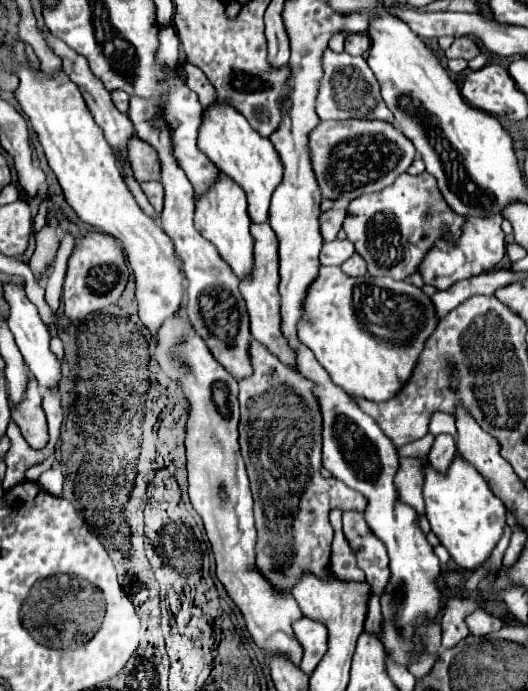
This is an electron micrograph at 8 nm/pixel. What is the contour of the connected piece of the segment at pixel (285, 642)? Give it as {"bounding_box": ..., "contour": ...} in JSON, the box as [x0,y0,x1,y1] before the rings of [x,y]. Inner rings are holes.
{"bounding_box":[155,307,303,666],"contour":[[[181,307],[177,315],[165,319],[165,323],[157,329],[155,337],[157,363],[161,365],[161,369],[165,369],[165,375],[169,375],[169,379],[181,387],[189,403],[185,429],[189,499],[205,523],[205,531],[217,561],[217,579],[223,583],[225,591],[243,613],[247,631],[251,633],[255,645],[269,653],[284,654],[298,666],[303,656],[303,648],[293,635],[291,623],[301,619],[303,613],[289,593],[273,587],[259,573],[255,561],[257,529],[253,519],[253,497],[237,443],[237,381],[213,359],[203,339],[195,335],[187,319],[185,307]],[[217,389],[227,391],[227,403],[223,407],[213,399],[213,393]],[[221,493],[225,493],[225,497],[221,497]]]}

